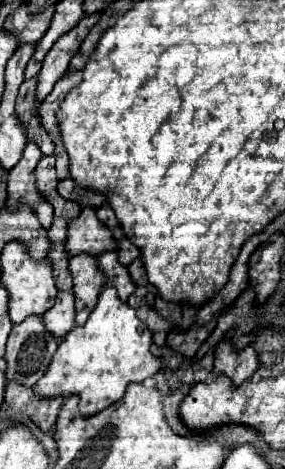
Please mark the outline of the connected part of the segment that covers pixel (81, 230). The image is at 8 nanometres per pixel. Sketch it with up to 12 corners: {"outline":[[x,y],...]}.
{"outline":[[85,207],[67,223],[67,257],[115,249],[111,231]]}

